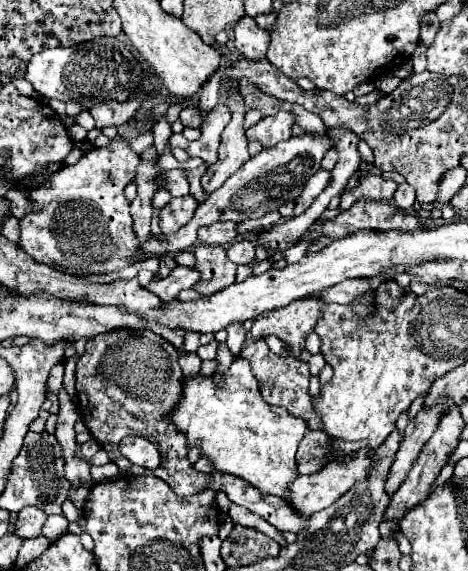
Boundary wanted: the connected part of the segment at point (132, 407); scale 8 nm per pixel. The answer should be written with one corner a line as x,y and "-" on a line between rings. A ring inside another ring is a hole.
107,332
101,336
95,336
87,342
85,354
77,360
75,370
75,388
77,388
77,410
83,418
83,424
89,428
93,438
103,446
103,450
109,454
111,462
119,466
123,474
149,474
147,468
133,466
129,460
117,452
117,446
121,438
129,434
143,436
147,440
153,440
163,456
163,462
159,468
151,470
151,474
165,480
171,490
177,496
191,496
201,492
203,488
223,490
231,502
245,506
253,514
259,514
269,524
273,524
281,532
303,532
307,518
297,516
293,508
289,508
289,502
279,496
263,496
253,488
249,482
237,478
237,476
225,476
221,472
203,474
189,464
187,448
185,448
185,436
173,428
171,420
165,420
173,408
177,408
177,400
181,398
183,388
183,372
179,368
179,352
157,336
155,332

